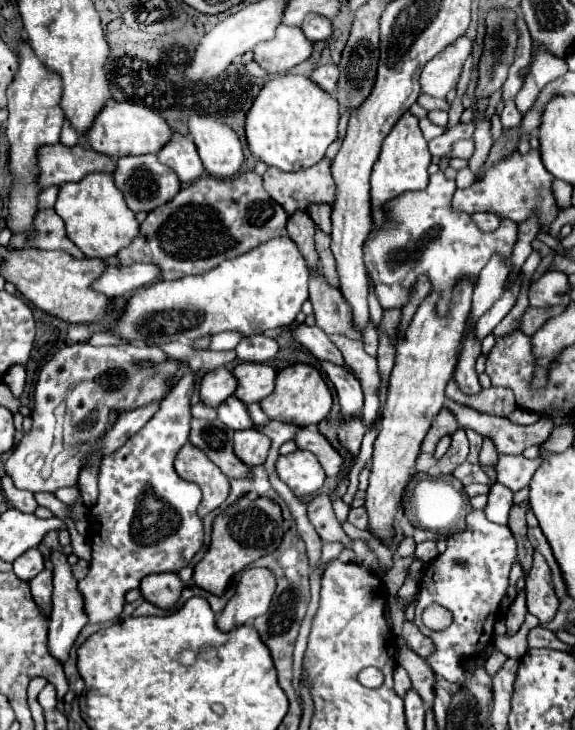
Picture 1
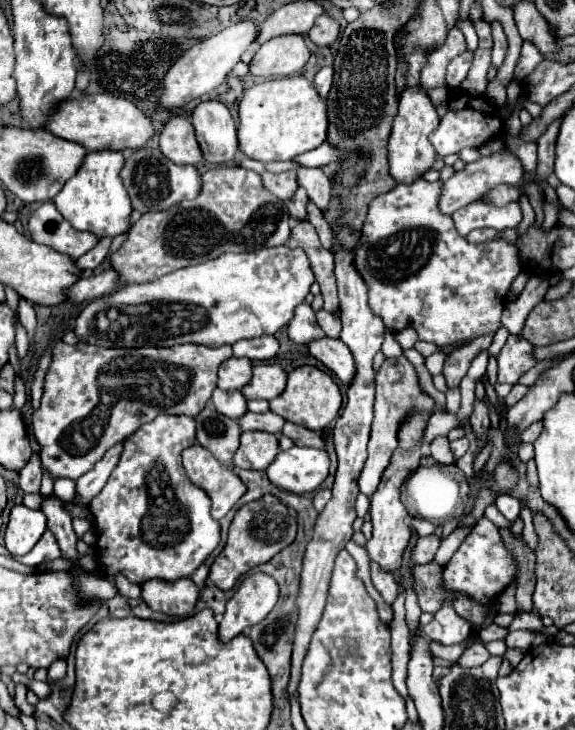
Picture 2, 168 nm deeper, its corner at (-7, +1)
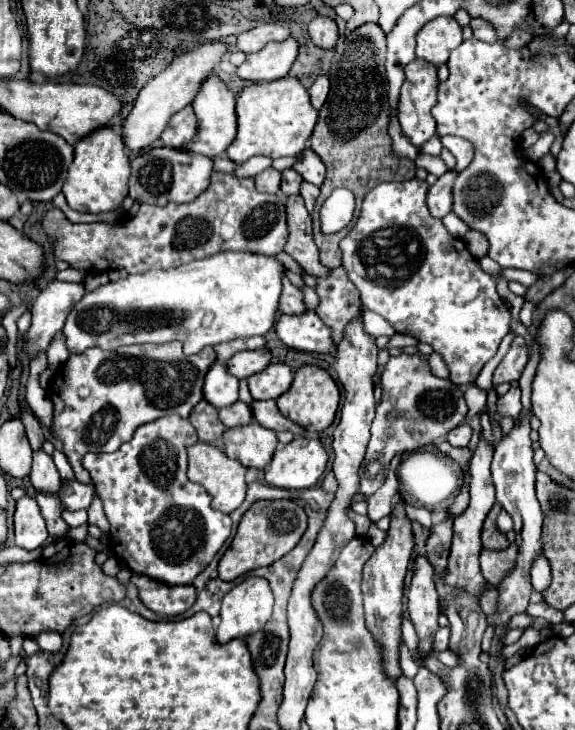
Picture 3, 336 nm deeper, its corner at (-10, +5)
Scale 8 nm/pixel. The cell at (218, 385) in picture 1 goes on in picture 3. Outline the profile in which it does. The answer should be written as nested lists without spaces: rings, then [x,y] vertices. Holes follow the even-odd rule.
[[[262,348],[262,350],[246,350],[246,352],[238,352],[236,356],[232,356],[226,366],[228,372],[232,372],[236,378],[248,378],[256,372],[262,372],[272,360],[270,350]]]

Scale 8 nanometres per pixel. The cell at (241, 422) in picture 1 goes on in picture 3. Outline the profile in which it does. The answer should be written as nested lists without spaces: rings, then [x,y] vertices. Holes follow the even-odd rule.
[[[214,362],[204,378],[204,398],[216,406],[224,408],[238,400],[238,378],[232,376],[224,364]]]

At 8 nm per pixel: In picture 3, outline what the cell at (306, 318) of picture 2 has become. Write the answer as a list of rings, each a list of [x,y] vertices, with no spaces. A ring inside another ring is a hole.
[[[284,276],[284,288],[282,288],[282,296],[280,296],[280,306],[278,312],[280,314],[302,314],[304,302],[302,302],[302,292],[300,288],[296,288],[288,276]]]

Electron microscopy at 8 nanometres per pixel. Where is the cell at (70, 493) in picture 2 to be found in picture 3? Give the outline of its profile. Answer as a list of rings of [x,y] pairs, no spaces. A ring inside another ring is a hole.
[[[54,450],[52,458],[54,458],[54,464],[56,464],[56,468],[58,468],[60,476],[62,476],[62,478],[66,478],[66,480],[74,480],[74,474],[72,474],[72,468],[70,468],[70,464],[68,464],[66,456],[64,456],[60,450]]]

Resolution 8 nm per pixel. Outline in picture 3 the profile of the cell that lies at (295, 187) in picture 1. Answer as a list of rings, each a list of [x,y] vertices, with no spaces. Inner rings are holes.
[[[268,168],[260,174],[254,176],[254,182],[256,182],[256,188],[260,192],[268,192],[268,194],[276,194],[280,190],[280,172],[274,170],[274,168]]]

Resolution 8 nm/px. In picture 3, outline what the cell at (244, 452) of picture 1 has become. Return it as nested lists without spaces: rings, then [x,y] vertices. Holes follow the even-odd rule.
[[[258,422],[226,428],[222,440],[228,458],[236,458],[244,466],[258,470],[262,470],[272,460],[272,454],[278,446],[276,432],[260,426]]]

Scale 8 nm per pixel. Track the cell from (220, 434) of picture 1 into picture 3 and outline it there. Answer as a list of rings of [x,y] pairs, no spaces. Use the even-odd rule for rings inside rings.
[[[202,400],[194,406],[194,410],[190,414],[190,422],[196,428],[198,438],[202,442],[216,442],[218,438],[222,438],[222,434],[226,430],[224,424],[218,420],[218,410],[206,400]]]

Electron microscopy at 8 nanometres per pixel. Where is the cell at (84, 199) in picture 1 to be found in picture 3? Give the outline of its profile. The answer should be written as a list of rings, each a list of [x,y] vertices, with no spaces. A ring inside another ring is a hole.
[[[112,126],[98,128],[74,144],[74,162],[68,168],[64,196],[76,212],[110,212],[122,206],[128,194],[130,158],[124,150],[124,140]]]

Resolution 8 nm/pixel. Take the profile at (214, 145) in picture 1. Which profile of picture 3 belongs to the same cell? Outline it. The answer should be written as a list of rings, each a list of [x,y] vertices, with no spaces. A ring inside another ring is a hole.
[[[210,76],[202,82],[196,98],[192,100],[194,112],[198,116],[198,132],[196,136],[184,144],[184,150],[196,152],[196,154],[204,154],[208,158],[216,158],[220,154],[224,154],[224,150],[232,144],[232,138],[236,136],[236,112],[234,112],[234,100],[236,96],[232,94],[232,90],[218,78],[218,76]]]

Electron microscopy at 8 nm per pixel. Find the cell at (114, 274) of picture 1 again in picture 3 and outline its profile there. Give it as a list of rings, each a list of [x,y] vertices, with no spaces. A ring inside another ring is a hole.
[[[52,280],[36,298],[32,308],[32,324],[26,332],[26,342],[22,342],[22,350],[28,360],[34,354],[46,352],[54,334],[58,334],[66,322],[68,310],[84,296],[84,286],[74,282]]]

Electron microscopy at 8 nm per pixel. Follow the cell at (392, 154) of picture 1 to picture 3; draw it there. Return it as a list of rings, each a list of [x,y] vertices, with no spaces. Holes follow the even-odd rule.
[[[414,58],[412,62],[408,62],[404,66],[404,74],[406,74],[406,80],[404,80],[402,92],[400,92],[398,118],[400,118],[402,132],[412,140],[412,144],[416,144],[420,148],[430,136],[436,134],[436,122],[434,122],[430,110],[436,104],[436,94],[438,94],[438,68],[422,58]]]

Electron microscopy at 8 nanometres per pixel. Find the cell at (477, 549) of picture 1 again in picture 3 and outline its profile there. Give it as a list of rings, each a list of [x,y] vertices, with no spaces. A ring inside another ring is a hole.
[[[438,628],[436,634],[434,634],[434,646],[432,646],[432,650],[434,652],[442,652],[448,649],[449,638],[450,630],[448,628]]]

